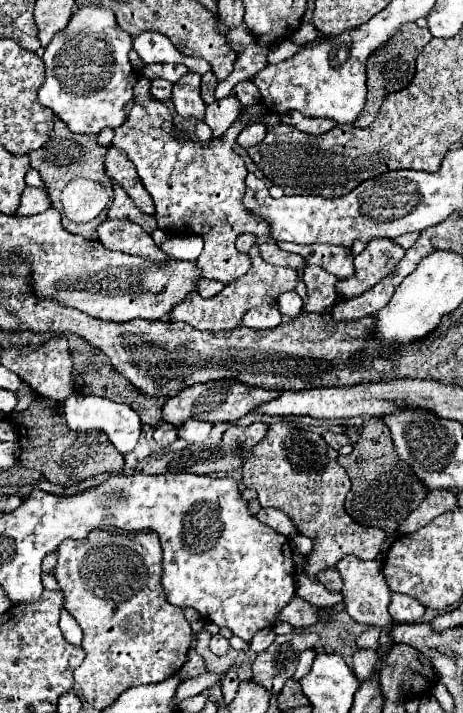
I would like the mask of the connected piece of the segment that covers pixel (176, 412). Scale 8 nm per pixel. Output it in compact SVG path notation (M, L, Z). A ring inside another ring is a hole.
M222 379L222 381L208 381L202 385L192 385L188 389L184 389L182 393L178 393L176 397L166 399L166 405L162 409L162 421L170 423L174 427L182 425L184 421L196 417L198 421L208 421L208 423L234 423L240 417L244 417L246 413L250 413L254 407L258 407L264 401L272 401L276 395L280 395L278 391L268 391L268 389L256 389L256 387L246 387L244 383L238 383L234 379Z

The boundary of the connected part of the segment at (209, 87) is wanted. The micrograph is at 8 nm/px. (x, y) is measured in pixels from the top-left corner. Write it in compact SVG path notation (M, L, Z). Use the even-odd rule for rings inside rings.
M212 71L204 73L202 75L202 99L206 105L214 103L214 91L216 91L216 85L218 85L218 79Z

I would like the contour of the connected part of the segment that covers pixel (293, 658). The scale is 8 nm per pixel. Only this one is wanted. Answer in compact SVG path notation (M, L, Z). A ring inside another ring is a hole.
M290 633L290 635L278 635L274 643L260 651L254 667L252 667L252 679L260 685L264 685L272 693L280 693L284 683L294 675L294 665L304 649L314 649L318 643L318 633Z

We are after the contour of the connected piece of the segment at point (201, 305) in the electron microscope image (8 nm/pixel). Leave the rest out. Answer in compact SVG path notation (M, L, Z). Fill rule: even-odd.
M252 245L250 249L250 259L252 259L252 267L246 275L234 279L232 283L228 283L218 295L204 299L198 291L188 293L188 297L184 297L184 301L180 301L180 305L176 309L172 309L172 313L168 313L168 321L176 323L176 321L184 321L196 329L206 329L210 333L220 333L220 331L228 331L234 329L238 325L242 325L242 317L246 311L260 307L260 305L270 305L276 303L276 297L280 293L288 293L296 289L298 283L298 273L296 269L290 267L276 267L266 263L260 257L258 245Z

